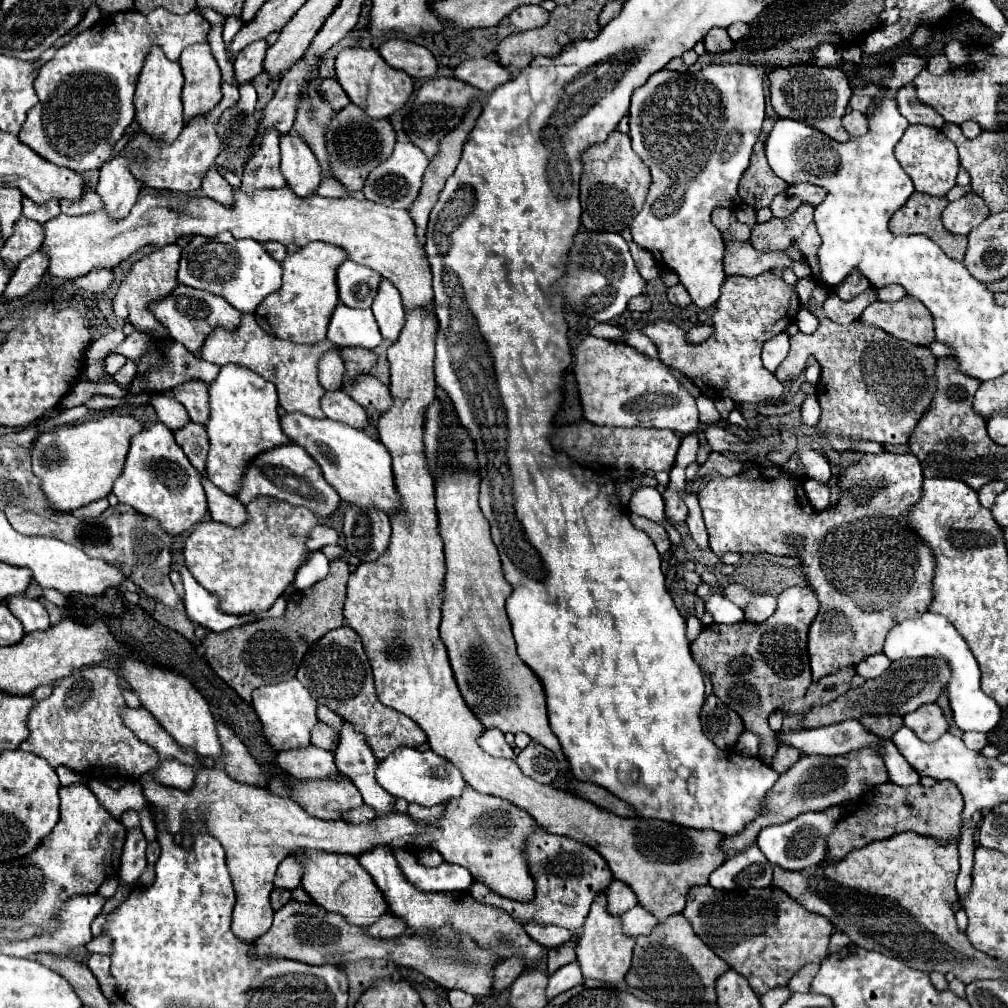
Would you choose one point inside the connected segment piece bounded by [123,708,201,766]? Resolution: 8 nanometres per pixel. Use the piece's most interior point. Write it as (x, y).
(147, 729)

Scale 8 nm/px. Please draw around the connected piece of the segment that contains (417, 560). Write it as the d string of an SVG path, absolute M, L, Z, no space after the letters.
M411 308L405 310L405 326L397 338L397 342L387 350L389 370L391 370L391 396L393 406L381 414L377 420L379 438L389 450L393 458L393 474L395 474L395 490L401 500L401 510L389 514L391 518L391 542L389 548L379 556L377 562L363 562L349 578L347 586L347 600L343 616L347 624L359 634L363 648L367 652L369 664L373 668L375 688L379 700L395 708L397 712L415 720L427 734L431 750L457 768L461 768L463 780L475 788L477 792L499 796L517 808L525 810L533 820L553 834L565 834L575 840L583 840L587 846L595 848L609 868L613 876L625 882L637 896L639 906L651 912L657 922L667 920L673 914L681 914L687 902L687 892L693 886L701 886L707 882L709 874L727 860L727 852L723 848L725 836L713 830L695 830L677 826L671 822L661 820L647 820L647 818L619 818L611 812L597 808L595 804L581 800L569 792L543 786L533 778L525 776L513 760L493 758L489 756L479 744L477 738L481 734L483 724L473 716L473 712L465 706L461 692L455 684L447 648L439 638L439 624L441 624L441 606L443 606L443 578L445 578L445 560L443 560L443 540L439 536L439 522L435 510L435 480L425 464L423 452L423 414L425 408L437 398L435 396L435 376L433 376L433 360L435 360L435 334L437 334L437 318L431 308Z

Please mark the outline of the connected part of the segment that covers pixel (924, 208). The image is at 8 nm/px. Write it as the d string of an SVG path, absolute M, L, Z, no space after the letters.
M915 191L907 204L903 204L891 216L889 230L893 234L925 234L937 242L947 256L953 260L963 260L967 236L951 234L941 222L941 212L945 210L947 202L947 198L935 198Z

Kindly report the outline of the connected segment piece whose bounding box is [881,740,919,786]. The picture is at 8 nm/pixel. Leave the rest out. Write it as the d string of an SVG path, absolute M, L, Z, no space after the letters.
M885 740L883 744L885 746L881 746L881 754L885 758L889 778L893 778L891 782L899 784L899 786L917 784L919 782L919 774L907 764L907 760L901 756L901 752L895 748L895 744L891 740Z

